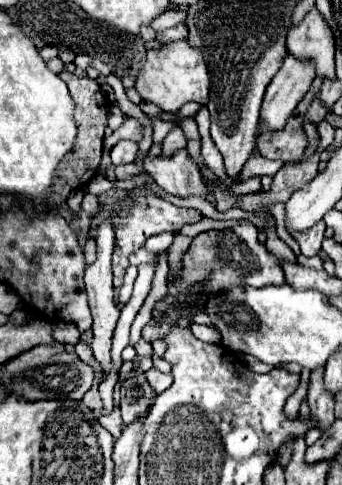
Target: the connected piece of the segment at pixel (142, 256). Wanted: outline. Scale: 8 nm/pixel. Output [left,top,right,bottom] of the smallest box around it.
[130,250,158,266]

